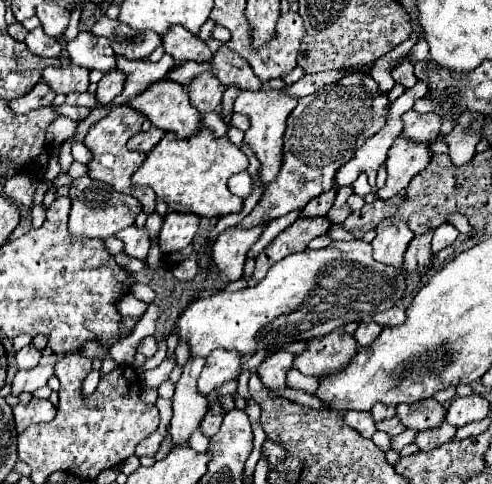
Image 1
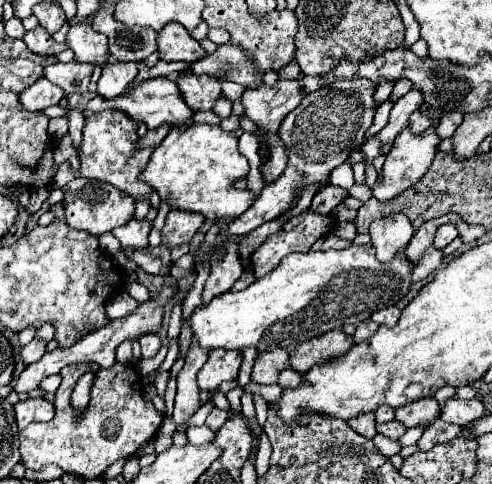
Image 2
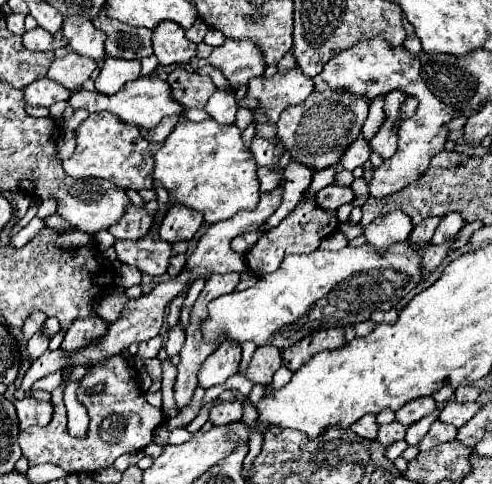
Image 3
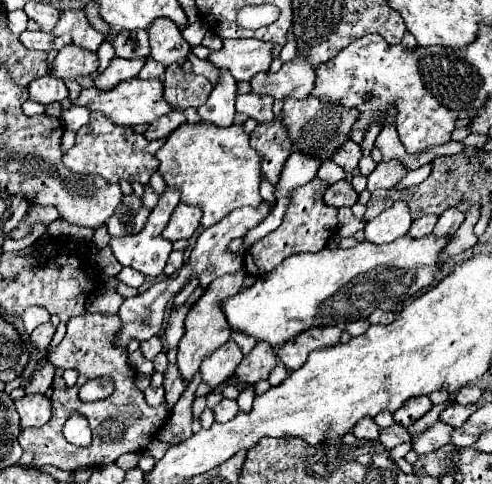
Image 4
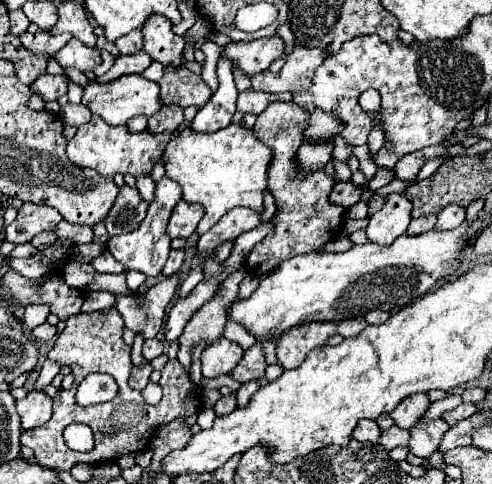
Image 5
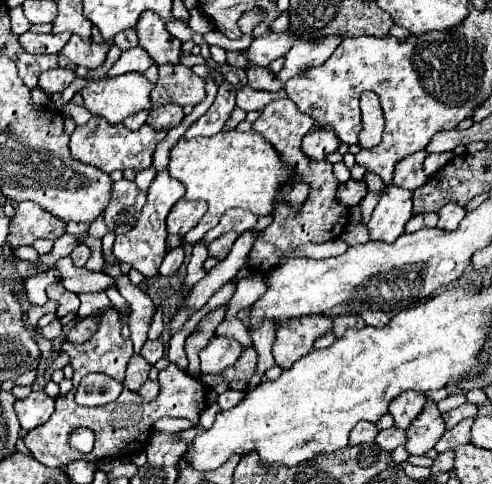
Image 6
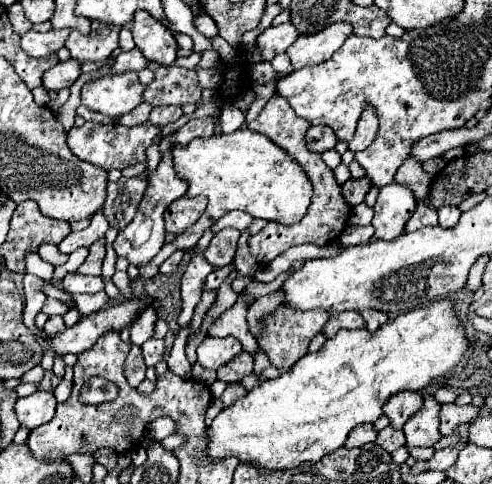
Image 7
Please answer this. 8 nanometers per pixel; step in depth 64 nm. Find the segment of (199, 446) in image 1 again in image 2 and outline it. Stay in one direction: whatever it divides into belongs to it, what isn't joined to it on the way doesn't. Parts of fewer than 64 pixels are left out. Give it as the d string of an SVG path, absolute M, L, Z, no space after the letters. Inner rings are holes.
M206 424L198 426L198 428L194 428L194 426L188 428L188 442L190 444L200 446L200 444L206 444L206 442L212 442L212 440L214 440L214 434L210 432L210 428Z

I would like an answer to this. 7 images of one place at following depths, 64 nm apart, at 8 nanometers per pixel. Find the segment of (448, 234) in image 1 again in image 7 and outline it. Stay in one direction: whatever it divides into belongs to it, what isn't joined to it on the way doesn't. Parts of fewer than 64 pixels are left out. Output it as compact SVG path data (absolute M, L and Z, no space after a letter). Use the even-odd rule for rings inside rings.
M442 206L442 208L438 210L440 226L442 226L442 228L452 228L452 226L456 226L460 214L462 214L462 212L458 210L458 206Z

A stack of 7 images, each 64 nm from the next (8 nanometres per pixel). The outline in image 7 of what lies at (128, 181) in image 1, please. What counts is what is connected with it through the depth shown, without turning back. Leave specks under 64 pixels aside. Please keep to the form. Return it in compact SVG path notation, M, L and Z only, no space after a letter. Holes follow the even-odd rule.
M86 122L84 126L80 128L72 128L68 132L68 148L72 150L74 156L78 156L80 160L86 160L94 166L100 166L104 170L112 170L112 168L126 168L130 164L136 164L136 162L146 162L146 154L144 150L152 144L152 140L156 138L156 134L160 132L158 126L150 124L150 122L144 122L144 124L138 124L138 126L132 126L132 128L126 128L122 124L108 124L108 126L102 126L102 124L96 124L96 122Z

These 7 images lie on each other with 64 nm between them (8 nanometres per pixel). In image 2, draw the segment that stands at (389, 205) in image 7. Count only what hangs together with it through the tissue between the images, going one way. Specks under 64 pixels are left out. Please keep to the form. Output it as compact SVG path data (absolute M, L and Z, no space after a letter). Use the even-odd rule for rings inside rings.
M394 214L374 220L368 234L372 246L376 248L376 258L380 262L388 262L392 260L392 256L396 256L396 252L404 250L404 246L414 234L414 228L404 214Z

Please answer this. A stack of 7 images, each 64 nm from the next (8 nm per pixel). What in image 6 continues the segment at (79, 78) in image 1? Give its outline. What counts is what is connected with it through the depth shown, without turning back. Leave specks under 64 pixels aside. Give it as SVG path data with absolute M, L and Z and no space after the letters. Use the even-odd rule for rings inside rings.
M72 34L72 38L62 48L62 54L68 56L70 62L74 62L76 66L86 66L92 70L92 68L102 66L110 46L112 46L112 42L108 42L108 40L104 40L102 44L96 44L96 42L88 42L88 40L82 40L80 36Z

